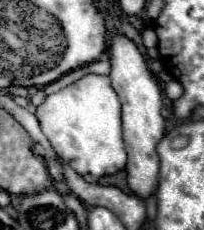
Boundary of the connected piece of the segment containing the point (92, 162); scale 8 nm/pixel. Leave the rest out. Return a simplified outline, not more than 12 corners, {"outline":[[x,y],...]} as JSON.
{"outline":[[86,74],[36,110],[78,174],[126,166],[120,100]]}

